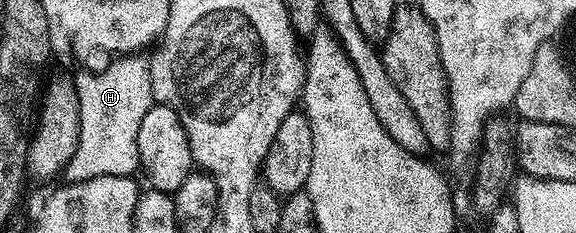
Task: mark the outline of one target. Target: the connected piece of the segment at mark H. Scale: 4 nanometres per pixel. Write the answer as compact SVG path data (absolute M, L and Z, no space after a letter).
M122 55L111 60L107 69L99 73L82 73L74 77L74 86L80 99L80 135L78 146L64 170L67 182L87 181L96 179L100 175L120 175L128 177L139 168L138 163L138 136L140 135L140 122L144 115L148 115L150 106L155 104L150 78L150 63L142 55Z

